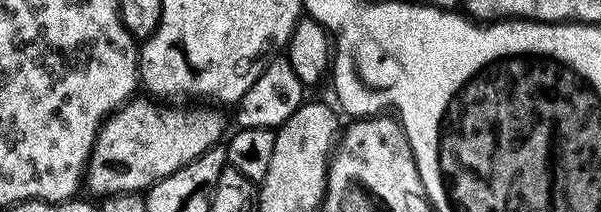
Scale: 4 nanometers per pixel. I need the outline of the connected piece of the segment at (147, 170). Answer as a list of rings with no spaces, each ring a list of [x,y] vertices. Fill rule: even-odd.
[[[152,99],[136,100],[129,100],[117,109],[96,134],[96,145],[86,170],[86,189],[92,193],[146,191],[156,181],[195,161],[225,136],[224,117],[219,108],[208,107],[205,113],[187,113],[184,109],[159,109],[156,106],[159,104]]]

